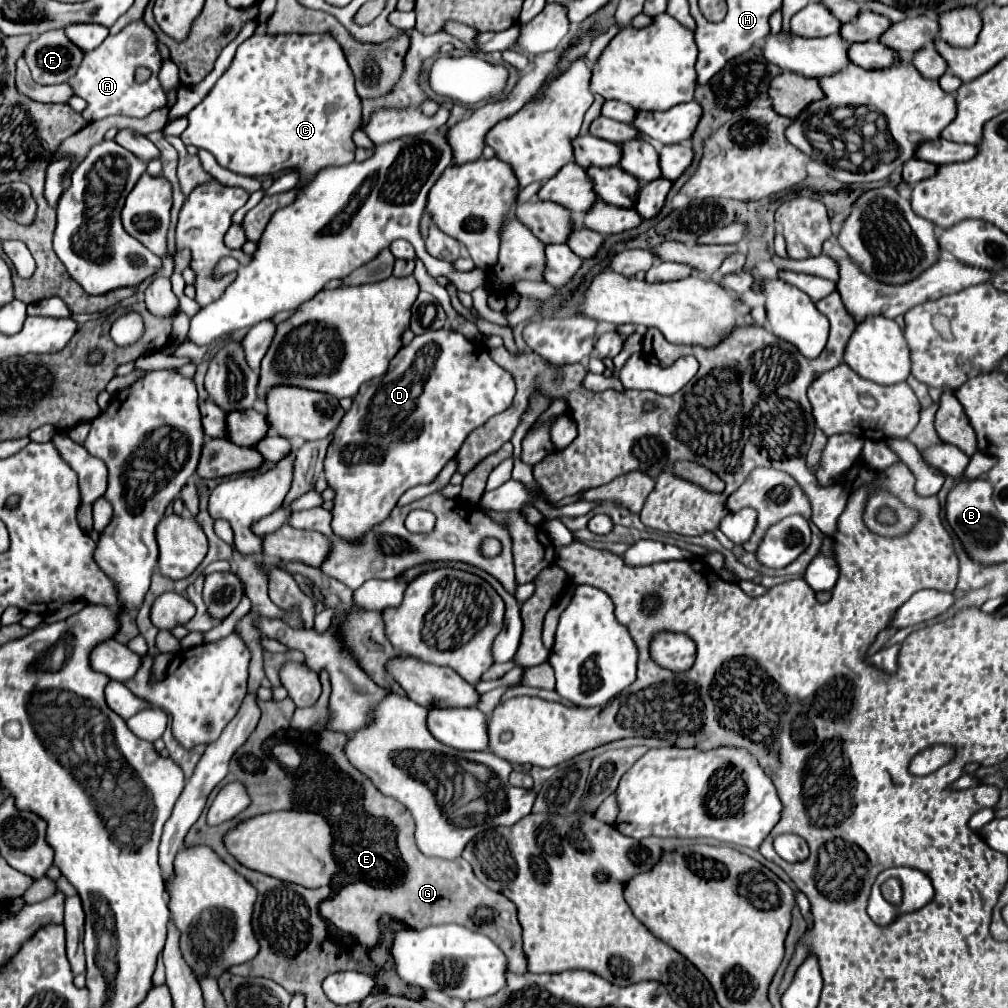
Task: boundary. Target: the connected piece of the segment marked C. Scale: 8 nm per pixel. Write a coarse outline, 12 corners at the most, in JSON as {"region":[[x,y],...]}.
{"region":[[253,35],[183,143],[241,175],[355,159],[341,45]]}

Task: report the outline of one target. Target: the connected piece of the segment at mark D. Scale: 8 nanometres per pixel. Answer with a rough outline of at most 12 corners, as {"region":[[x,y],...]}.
{"region":[[417,335],[333,433],[331,523],[363,541],[511,405],[481,341]]}

